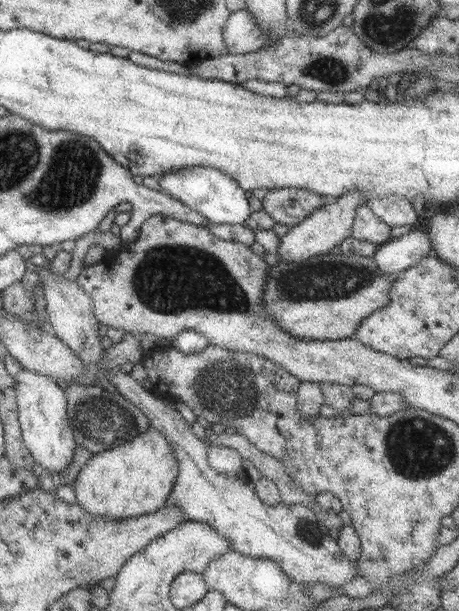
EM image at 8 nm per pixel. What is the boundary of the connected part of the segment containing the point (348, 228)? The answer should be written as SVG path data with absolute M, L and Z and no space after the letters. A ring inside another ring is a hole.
M347 191L341 197L337 197L325 207L316 209L309 214L303 222L291 227L289 233L281 237L277 257L279 261L306 260L317 254L326 254L342 245L343 241L352 236L352 228L355 221L356 209L359 205L367 203L366 195L360 191Z

